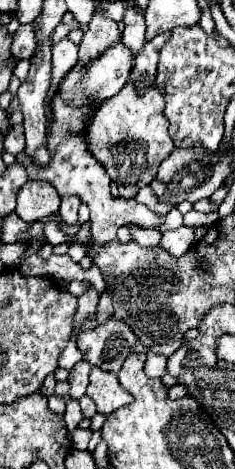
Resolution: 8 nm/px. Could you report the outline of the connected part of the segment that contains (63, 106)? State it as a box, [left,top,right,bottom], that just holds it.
[17,43,163,245]

